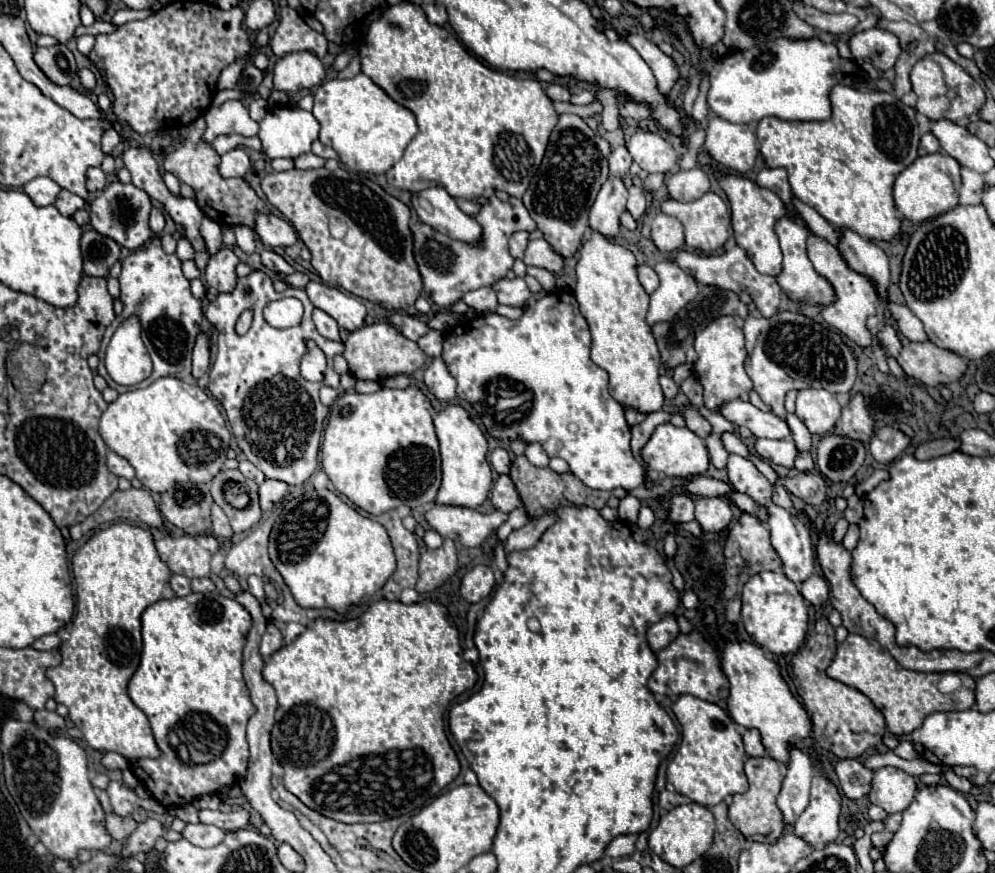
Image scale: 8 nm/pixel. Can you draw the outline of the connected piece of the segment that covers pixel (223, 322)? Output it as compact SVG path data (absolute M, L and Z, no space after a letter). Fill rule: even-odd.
M252 271L248 277L240 277L238 285L234 287L232 293L218 293L216 301L208 305L206 309L206 317L208 321L216 327L218 331L218 351L216 351L216 359L214 365L210 369L210 393L222 403L226 417L230 421L230 427L234 431L236 443L242 449L242 453L248 457L248 461L252 461L266 477L270 479L278 479L284 481L288 485L302 485L308 481L308 477L316 471L316 457L318 457L318 445L320 445L320 435L322 435L322 425L324 419L328 415L328 407L320 403L318 399L318 389L322 385L328 387L338 387L340 383L340 375L334 373L332 369L332 357L344 351L342 341L330 341L326 337L322 337L312 321L312 309L314 305L310 303L308 295L304 289L298 287L288 287L284 293L278 293L272 285L272 279L264 273L264 271ZM246 285L250 287L250 297L244 295ZM282 297L298 297L304 303L304 319L300 321L300 325L296 327L288 327L288 329L274 329L270 327L264 317L262 317L262 307L268 301L274 299L282 299ZM242 311L252 311L254 319L252 319L252 327L248 329L246 335L238 335L234 331L234 325L238 321L238 317L242 315ZM306 341L314 341L316 347L326 355L328 359L328 369L324 375L324 381L320 383L310 383L300 375L300 361L306 355Z

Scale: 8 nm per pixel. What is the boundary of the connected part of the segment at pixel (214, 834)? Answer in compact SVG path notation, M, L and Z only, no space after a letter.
M196 823L196 825L186 825L186 829L182 831L182 835L198 845L198 847L214 847L224 839L224 831L214 827L214 825L204 825L204 823Z

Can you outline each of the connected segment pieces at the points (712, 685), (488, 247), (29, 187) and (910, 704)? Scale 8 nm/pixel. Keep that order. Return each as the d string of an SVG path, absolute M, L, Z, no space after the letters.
M692 629L692 633L680 633L668 647L656 653L658 667L648 679L648 689L654 693L664 693L670 697L678 695L694 695L698 699L718 703L728 699L728 679L720 669L720 659L714 645L702 635L700 629Z
M490 197L490 203L482 207L482 211L474 217L482 229L482 245L470 247L462 241L446 239L436 229L430 229L424 223L412 225L414 231L414 255L424 279L424 291L426 295L438 305L438 307L450 307L454 305L466 291L494 285L496 281L504 279L506 273L512 269L512 255L508 253L508 239L516 231L534 231L536 223L528 215L524 203L516 197L510 197L506 203L502 203L498 197Z
M36 177L30 183L24 185L24 193L34 201L34 205L44 207L44 205L54 205L58 193L60 193L60 185L54 183L50 177Z
M848 635L844 643L838 645L838 653L832 665L826 669L828 677L842 681L872 699L872 703L882 711L888 731L894 735L908 735L918 729L930 713L936 711L964 711L974 707L974 687L976 681L966 673L957 673L962 681L962 687L950 695L940 693L938 684L942 674L916 673L900 667L896 659L882 649L874 639L866 639L862 635Z

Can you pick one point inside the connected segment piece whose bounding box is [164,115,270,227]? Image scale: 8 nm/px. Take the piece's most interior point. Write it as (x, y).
(230, 201)

